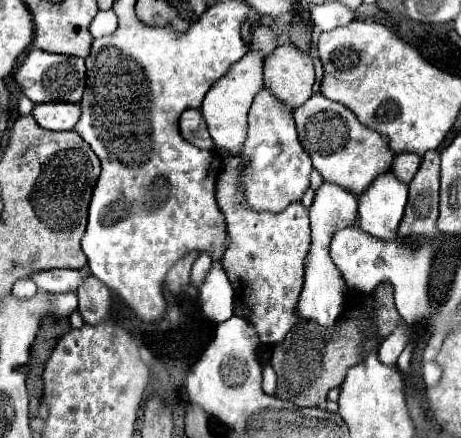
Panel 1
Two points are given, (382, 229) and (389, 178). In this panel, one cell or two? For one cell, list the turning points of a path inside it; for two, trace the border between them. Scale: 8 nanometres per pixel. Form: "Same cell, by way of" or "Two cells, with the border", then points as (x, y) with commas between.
Same cell, by way of (376, 211)

